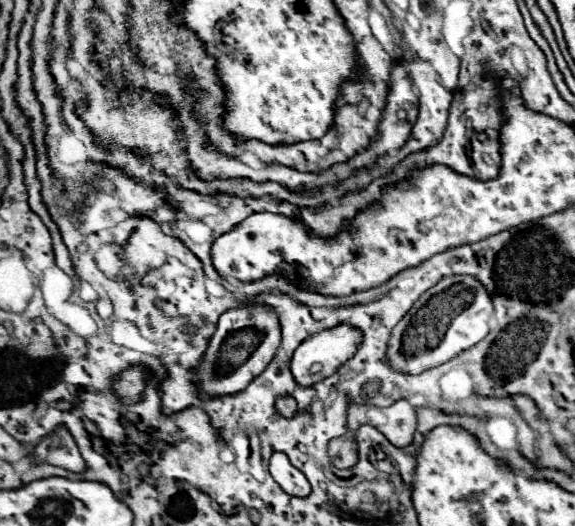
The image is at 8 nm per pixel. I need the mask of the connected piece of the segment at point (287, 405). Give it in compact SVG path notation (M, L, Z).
M283 397L277 401L277 409L283 417L293 417L295 415L295 409L297 409L297 403L293 397Z

